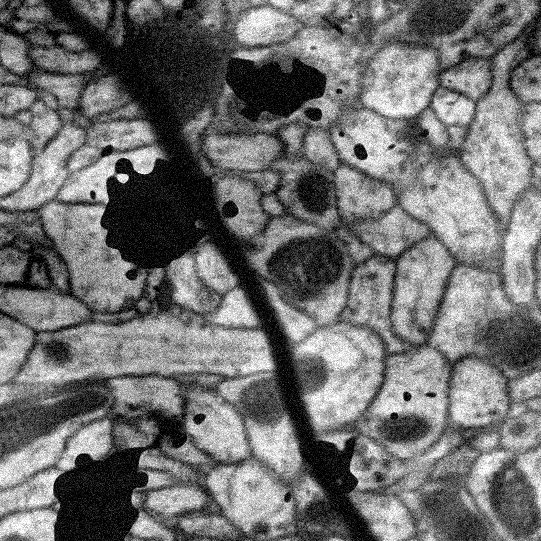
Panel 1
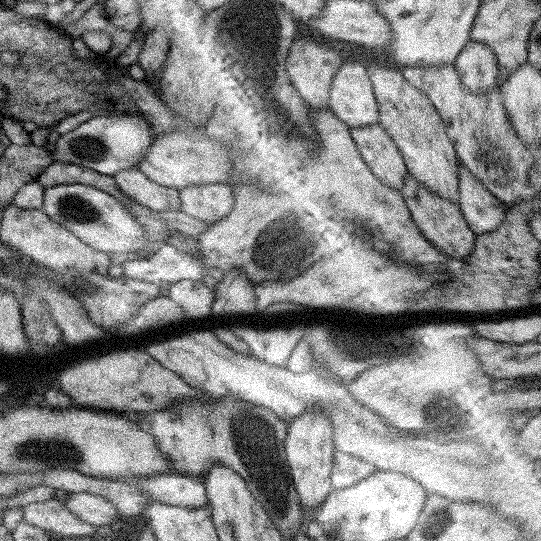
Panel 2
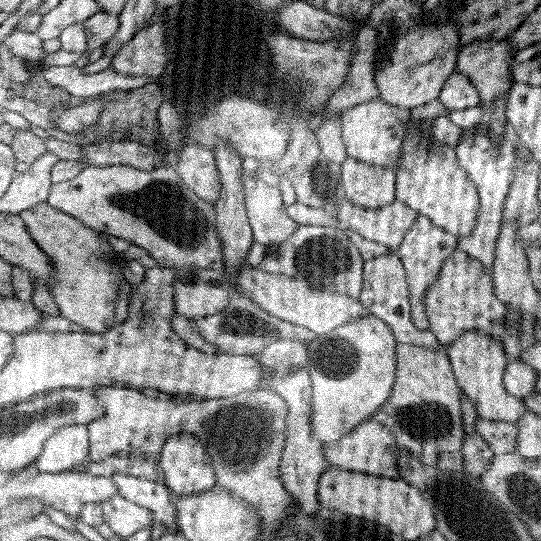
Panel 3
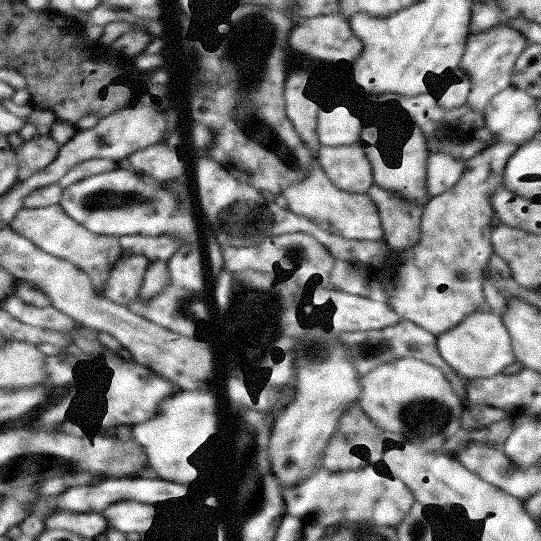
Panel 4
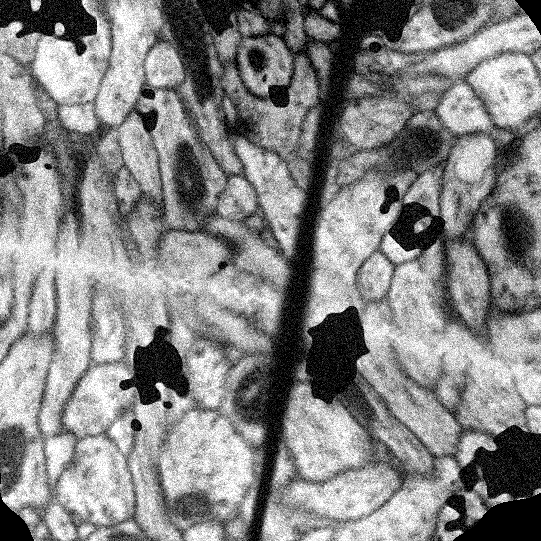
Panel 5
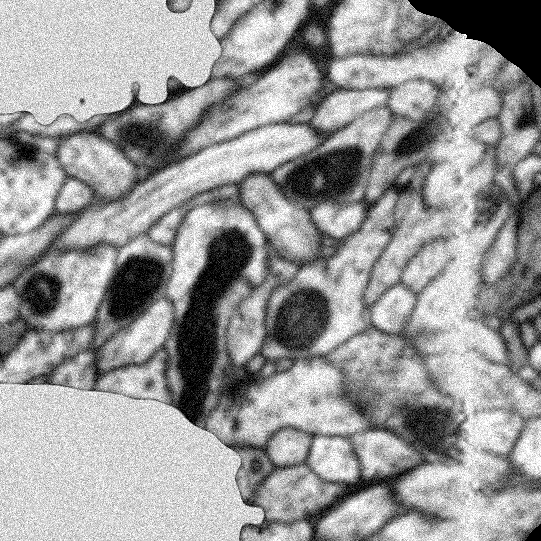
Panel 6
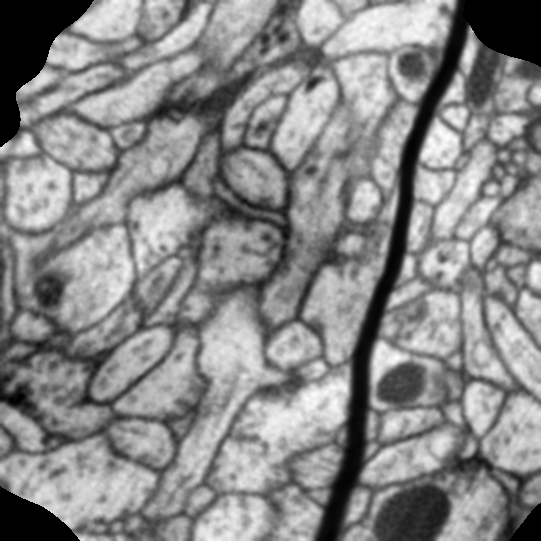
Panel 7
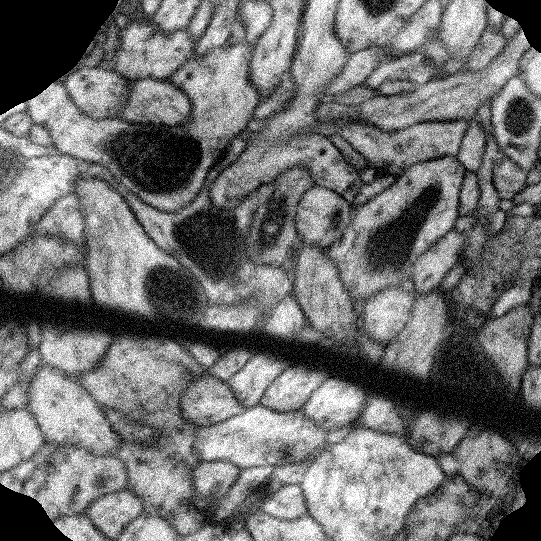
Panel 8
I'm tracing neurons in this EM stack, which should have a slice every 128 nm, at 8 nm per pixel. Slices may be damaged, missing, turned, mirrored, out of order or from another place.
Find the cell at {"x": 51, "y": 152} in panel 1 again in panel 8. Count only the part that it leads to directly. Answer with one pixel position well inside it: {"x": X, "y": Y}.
{"x": 470, "y": 151}

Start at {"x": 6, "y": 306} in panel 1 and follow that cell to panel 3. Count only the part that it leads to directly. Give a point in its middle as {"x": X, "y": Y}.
{"x": 12, "y": 314}

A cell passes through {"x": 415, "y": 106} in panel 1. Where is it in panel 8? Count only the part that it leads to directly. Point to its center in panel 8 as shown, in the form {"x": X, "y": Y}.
{"x": 358, "y": 489}

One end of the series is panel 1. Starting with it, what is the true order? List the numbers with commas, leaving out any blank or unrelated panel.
1, 3, 8, 4, 2, 6, 5, 7

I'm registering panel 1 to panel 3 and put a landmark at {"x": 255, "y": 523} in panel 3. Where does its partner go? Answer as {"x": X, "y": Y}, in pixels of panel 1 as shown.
{"x": 283, "y": 507}

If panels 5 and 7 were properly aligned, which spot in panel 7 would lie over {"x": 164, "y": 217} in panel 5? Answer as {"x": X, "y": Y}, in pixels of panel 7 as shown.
{"x": 288, "y": 150}

